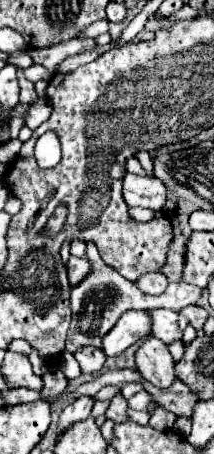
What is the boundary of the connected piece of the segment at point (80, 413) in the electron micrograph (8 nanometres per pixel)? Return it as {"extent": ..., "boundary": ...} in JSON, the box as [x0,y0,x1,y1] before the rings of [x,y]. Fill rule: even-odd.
{"extent":[58,397,94,437],"boundary":[[[80,397],[80,399],[72,401],[70,407],[66,407],[60,413],[60,419],[58,419],[58,437],[64,431],[68,431],[74,423],[88,419],[90,417],[90,411],[92,411],[92,405],[94,405],[94,399],[92,397]]]}

